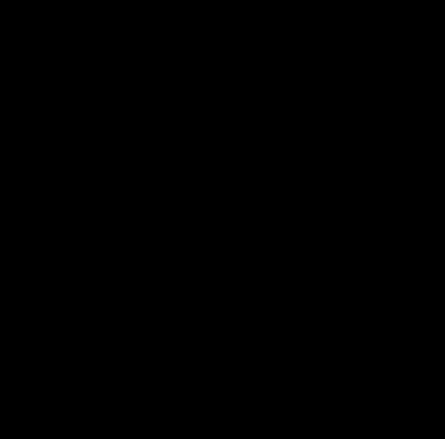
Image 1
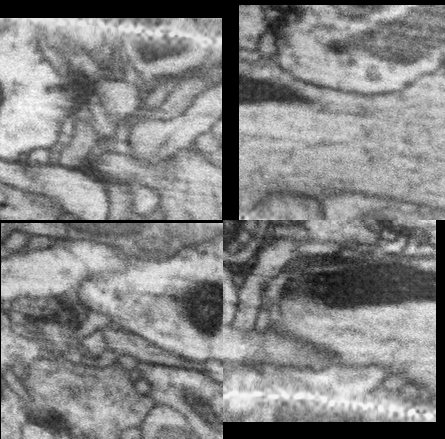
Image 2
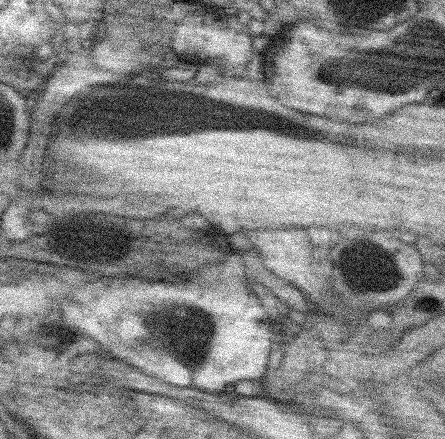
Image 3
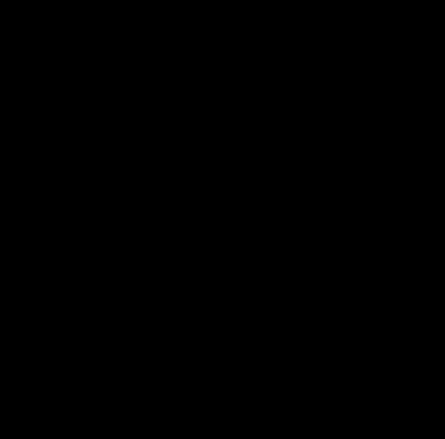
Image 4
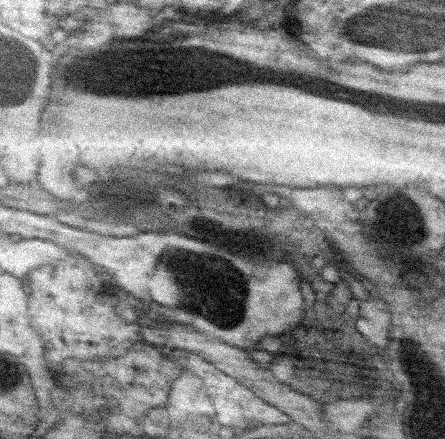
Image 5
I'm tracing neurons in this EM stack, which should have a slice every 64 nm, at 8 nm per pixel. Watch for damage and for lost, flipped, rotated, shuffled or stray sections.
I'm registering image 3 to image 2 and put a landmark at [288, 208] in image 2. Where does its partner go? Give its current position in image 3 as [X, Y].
[274, 233]

